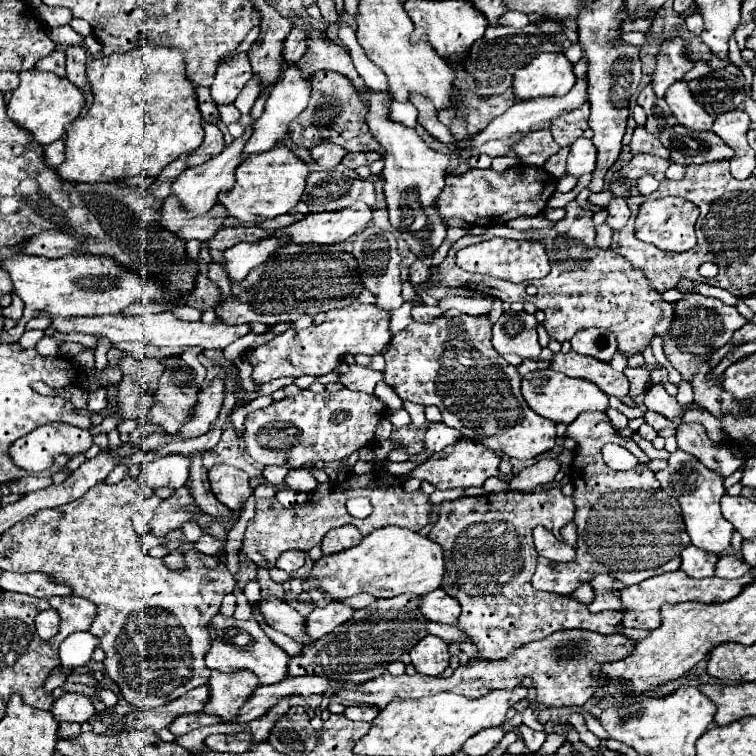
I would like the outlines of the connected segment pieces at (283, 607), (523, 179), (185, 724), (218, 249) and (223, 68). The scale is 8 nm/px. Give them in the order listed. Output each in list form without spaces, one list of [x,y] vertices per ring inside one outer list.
[[[268,599],[268,601],[262,601],[258,607],[264,613],[266,623],[272,629],[292,637],[300,645],[314,643],[312,639],[308,639],[308,635],[304,635],[304,619],[306,617],[300,615],[296,609],[292,609],[288,603],[278,601],[278,599]]]
[[[518,165],[518,167],[510,167],[502,173],[490,171],[490,169],[470,169],[460,177],[454,177],[454,175],[446,177],[446,187],[438,199],[436,211],[440,213],[442,219],[460,217],[470,225],[504,225],[516,217],[532,217],[532,215],[542,213],[554,191],[556,191],[556,177],[544,169],[538,169],[538,167]]]
[[[192,713],[192,715],[180,715],[180,719],[174,719],[168,729],[180,737],[180,735],[186,735],[186,733],[198,729],[198,727],[216,725],[216,723],[222,723],[222,719],[214,717],[214,715],[206,715],[206,713]]]
[[[234,225],[234,227],[224,227],[220,229],[210,241],[208,241],[208,251],[214,263],[224,267],[224,251],[228,247],[234,247],[236,243],[242,241],[250,241],[250,243],[258,243],[260,239],[266,239],[268,235],[274,235],[276,231],[268,231],[268,229],[260,229],[258,225]]]
[[[248,51],[244,53],[232,53],[230,59],[220,63],[214,85],[210,87],[212,99],[216,105],[226,105],[234,103],[234,99],[240,95],[248,79],[252,77],[252,67],[248,59]]]

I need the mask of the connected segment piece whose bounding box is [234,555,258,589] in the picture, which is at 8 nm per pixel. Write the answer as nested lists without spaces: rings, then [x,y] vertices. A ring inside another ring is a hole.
[[[242,555],[240,557],[240,569],[238,569],[238,573],[234,573],[234,581],[238,583],[240,589],[244,589],[246,583],[254,581],[254,579],[258,579],[256,577],[256,565],[246,555]]]

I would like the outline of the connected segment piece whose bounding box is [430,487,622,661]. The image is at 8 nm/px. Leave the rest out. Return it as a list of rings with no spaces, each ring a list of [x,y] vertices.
[[[560,489],[538,491],[538,493],[522,493],[522,491],[502,491],[490,493],[488,497],[462,497],[452,503],[442,505],[442,513],[438,515],[436,525],[430,531],[432,541],[442,545],[446,573],[442,589],[460,601],[462,613],[458,619],[458,629],[462,629],[472,643],[480,649],[480,657],[488,661],[504,659],[514,649],[538,641],[560,629],[588,629],[602,635],[614,633],[614,627],[622,621],[622,613],[618,611],[602,611],[590,613],[588,607],[580,601],[574,601],[566,595],[536,591],[530,583],[534,567],[536,567],[536,549],[532,547],[532,529],[536,525],[544,525],[548,531],[560,531],[574,517],[572,497],[566,497]]]

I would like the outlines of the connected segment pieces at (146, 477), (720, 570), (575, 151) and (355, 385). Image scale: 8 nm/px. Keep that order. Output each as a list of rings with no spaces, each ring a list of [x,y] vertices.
[[[166,455],[146,465],[144,473],[140,475],[140,485],[156,491],[160,487],[180,489],[188,481],[188,467],[190,459],[184,455]]]
[[[726,553],[720,557],[718,565],[716,565],[716,575],[724,577],[724,579],[738,579],[742,575],[746,575],[750,571],[748,563],[744,563],[742,557]]]
[[[576,139],[568,155],[568,175],[582,177],[592,173],[596,165],[596,147],[590,139]]]
[[[350,365],[350,369],[338,377],[338,383],[342,383],[346,389],[364,391],[368,395],[374,393],[374,387],[378,381],[382,381],[382,373],[362,367],[362,365]]]

